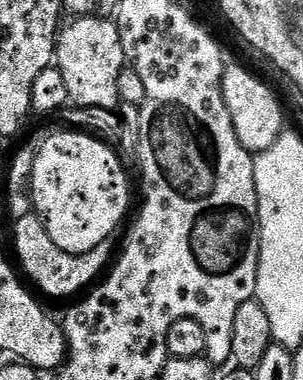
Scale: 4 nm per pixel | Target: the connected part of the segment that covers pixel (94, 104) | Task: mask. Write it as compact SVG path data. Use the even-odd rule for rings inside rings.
M80 16L62 29L55 45L54 63L65 78L69 90L69 101L76 109L118 109L121 101L117 94L117 78L121 78L128 63L121 46L119 25L106 16Z

